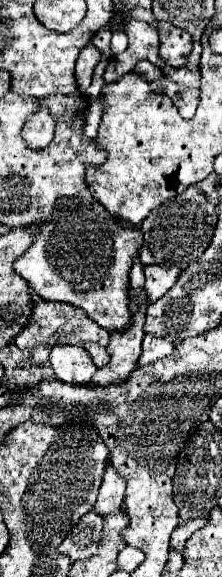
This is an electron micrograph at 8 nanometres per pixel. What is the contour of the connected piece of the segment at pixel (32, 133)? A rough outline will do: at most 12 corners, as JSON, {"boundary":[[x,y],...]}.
{"boundary":[[46,110],[34,112],[22,128],[32,150],[46,148],[54,120]]}

